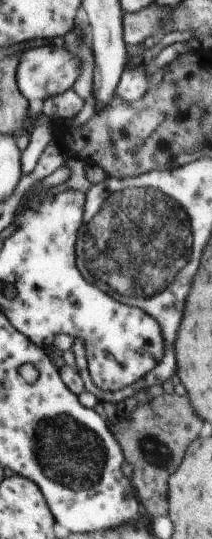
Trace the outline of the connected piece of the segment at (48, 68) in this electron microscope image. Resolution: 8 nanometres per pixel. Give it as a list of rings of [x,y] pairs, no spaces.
[[[49,44],[23,52],[16,70],[16,81],[21,94],[29,103],[35,100],[43,102],[45,99],[71,89],[79,75],[80,58],[63,47]]]

